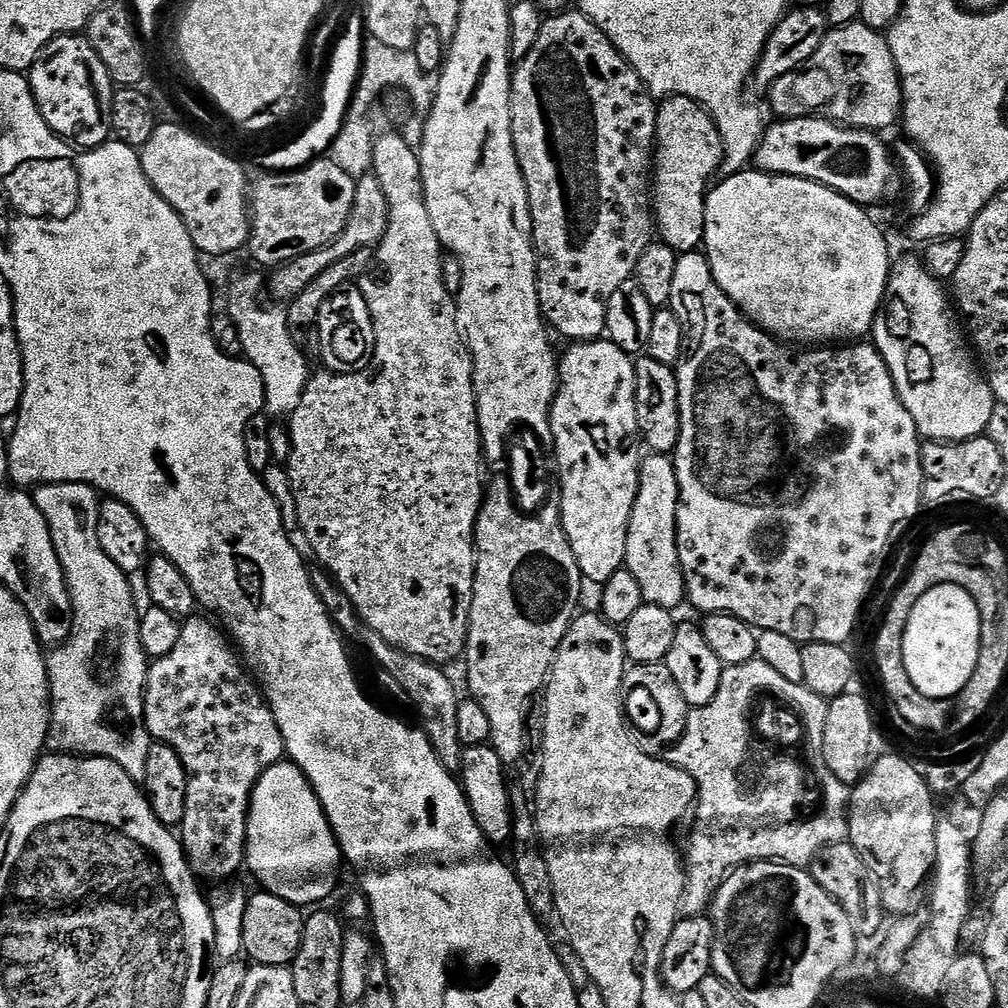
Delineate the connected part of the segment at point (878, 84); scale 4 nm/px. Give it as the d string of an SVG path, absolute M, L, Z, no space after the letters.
M853 22L833 27L808 61L785 76L778 77L770 89L772 108L777 117L822 116L850 128L867 128L879 133L899 121L904 107L900 75L890 54L883 31Z

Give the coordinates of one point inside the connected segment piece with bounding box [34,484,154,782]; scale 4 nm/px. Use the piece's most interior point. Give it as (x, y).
(90, 717)

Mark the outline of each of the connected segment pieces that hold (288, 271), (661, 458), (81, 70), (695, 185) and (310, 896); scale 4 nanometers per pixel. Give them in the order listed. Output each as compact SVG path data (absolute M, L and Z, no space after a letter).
M367 174L359 177L354 190L354 206L344 227L344 233L337 240L327 244L325 248L319 248L310 254L302 254L291 260L289 264L281 264L267 277L267 291L277 301L291 301L298 294L302 294L302 290L306 290L306 286L310 286L310 282L314 282L314 278L318 278L318 274L326 270L326 266L334 266L334 262L354 254L360 248L372 248L379 245L381 238L386 234L387 225L388 203L386 194L382 194L382 186L377 182L375 175Z
M648 454L640 462L640 485L628 523L624 562L630 574L642 586L646 604L662 606L669 610L686 600L684 571L678 558L676 519L680 505L680 487L673 457L668 454Z
M73 34L51 40L36 59L30 83L33 89L44 88L38 100L40 111L56 135L81 150L96 150L109 143L114 85L87 39Z
M669 96L659 105L654 152L654 228L659 239L677 254L695 252L704 243L704 203L710 188L708 179L722 168L717 159L720 147L720 131L712 121L712 113L698 101Z
M281 762L267 768L258 778L256 787L252 789L252 799L248 801L246 868L260 879L259 887L297 906L320 906L336 888L336 871L340 864L342 865L340 843L332 833L324 807L320 805L315 790L302 770L291 762Z

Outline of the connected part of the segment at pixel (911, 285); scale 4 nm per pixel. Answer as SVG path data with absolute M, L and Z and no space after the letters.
M919 255L904 256L897 264L895 261L891 265L884 302L876 316L876 323L872 325L870 336L890 370L900 401L906 410L910 410L910 418L914 418L916 430L925 441L972 440L975 436L987 433L990 418L998 406L996 395L983 371L978 370L977 357L966 339L965 329L945 285L928 271Z

